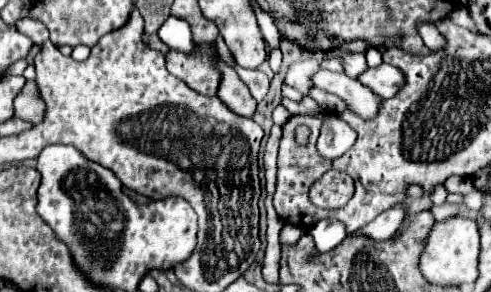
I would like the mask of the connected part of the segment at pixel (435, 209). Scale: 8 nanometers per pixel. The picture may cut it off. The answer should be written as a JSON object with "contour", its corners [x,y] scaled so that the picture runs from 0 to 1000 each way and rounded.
{"contour":[[[904,695],[904,702],[898,702],[898,709],[882,702],[876,726],[888,757],[904,757],[921,740],[933,736],[937,712],[927,699]]]}

